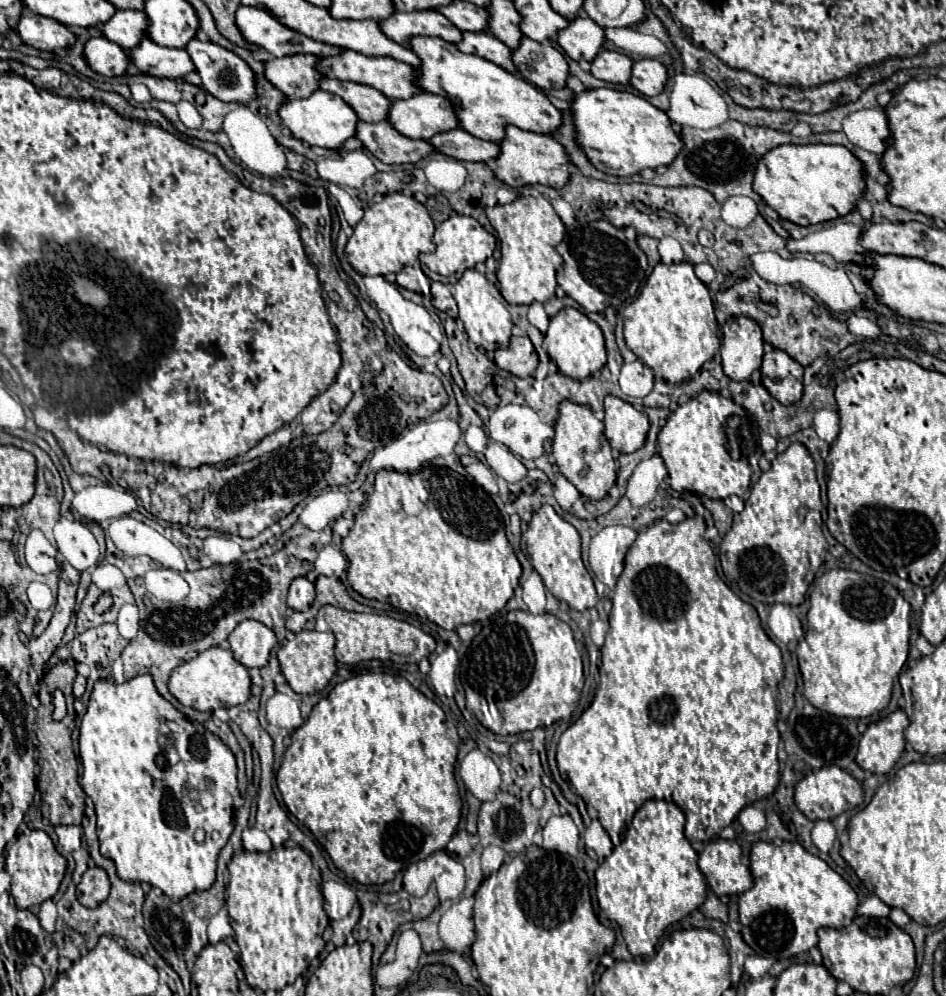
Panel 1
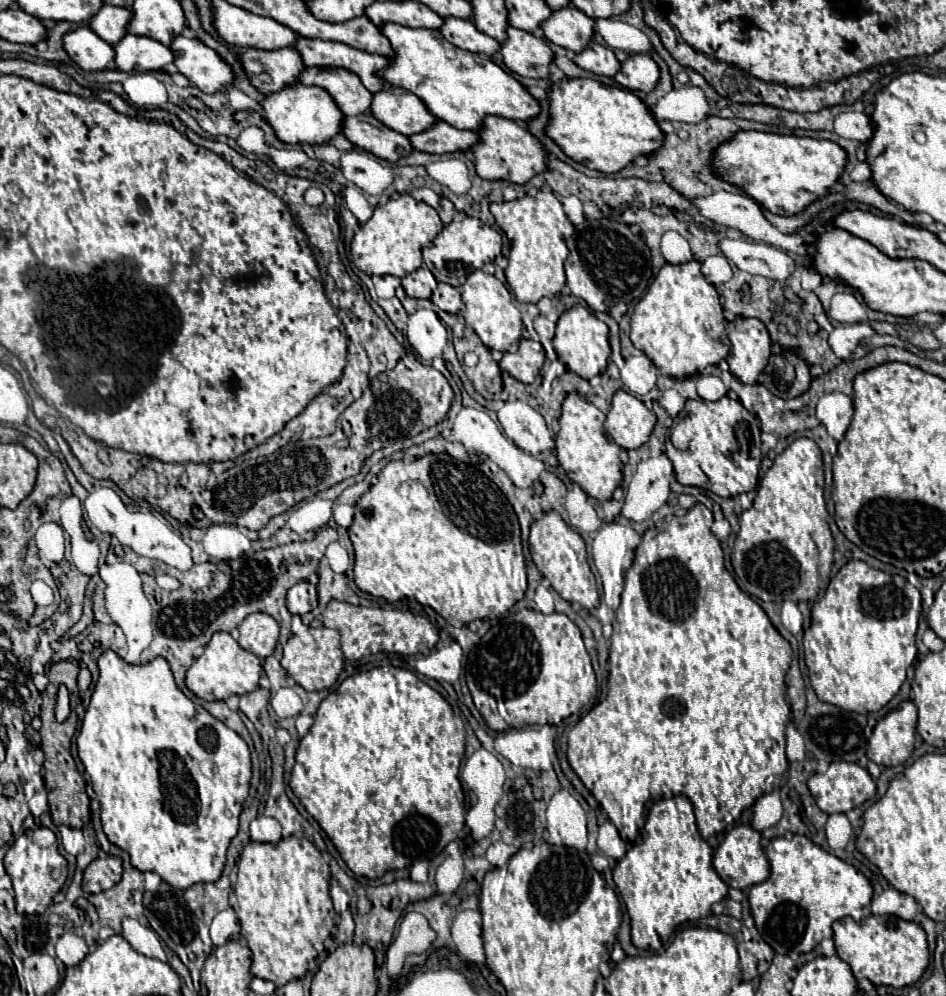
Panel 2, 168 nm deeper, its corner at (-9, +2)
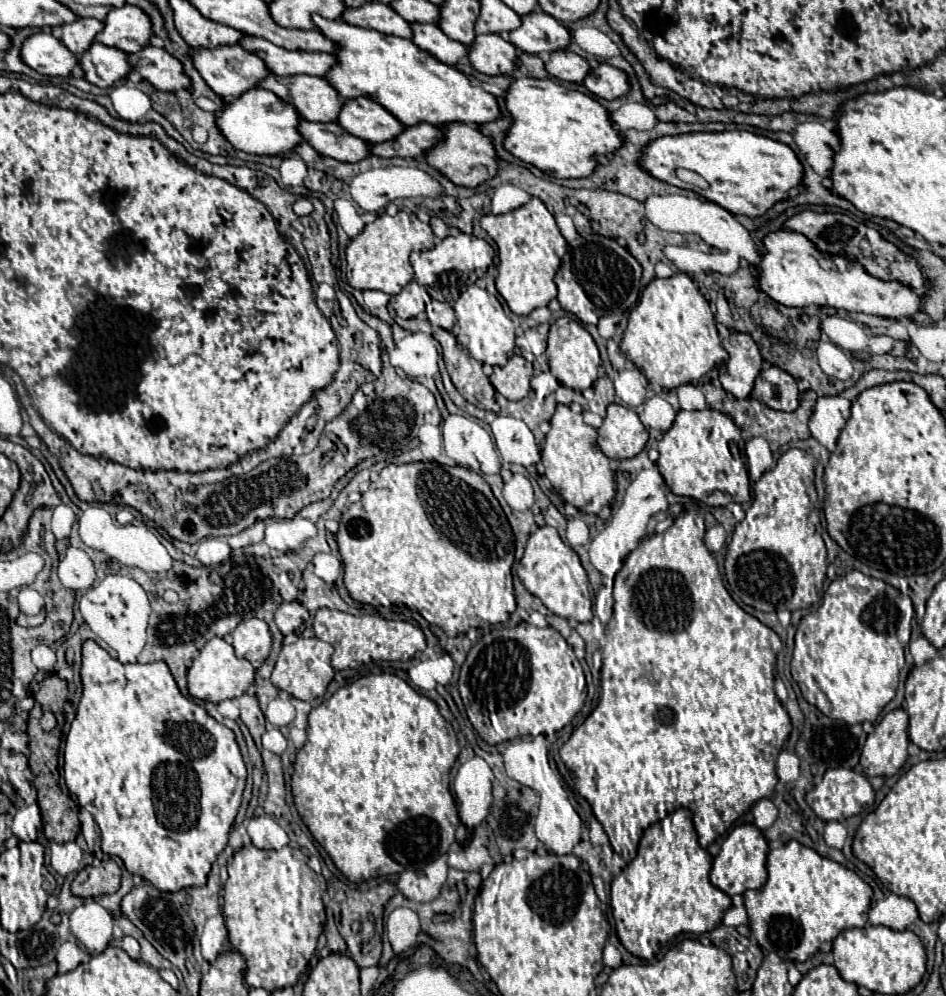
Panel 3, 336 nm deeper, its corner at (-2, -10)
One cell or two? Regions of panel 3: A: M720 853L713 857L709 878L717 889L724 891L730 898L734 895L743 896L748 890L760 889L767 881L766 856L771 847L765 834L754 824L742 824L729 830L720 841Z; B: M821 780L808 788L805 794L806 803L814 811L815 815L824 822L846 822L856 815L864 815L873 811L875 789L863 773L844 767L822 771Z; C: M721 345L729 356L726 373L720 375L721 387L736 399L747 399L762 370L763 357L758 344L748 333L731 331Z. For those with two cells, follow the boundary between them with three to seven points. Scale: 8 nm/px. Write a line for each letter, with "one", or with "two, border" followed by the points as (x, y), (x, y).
A: one
B: one
C: one

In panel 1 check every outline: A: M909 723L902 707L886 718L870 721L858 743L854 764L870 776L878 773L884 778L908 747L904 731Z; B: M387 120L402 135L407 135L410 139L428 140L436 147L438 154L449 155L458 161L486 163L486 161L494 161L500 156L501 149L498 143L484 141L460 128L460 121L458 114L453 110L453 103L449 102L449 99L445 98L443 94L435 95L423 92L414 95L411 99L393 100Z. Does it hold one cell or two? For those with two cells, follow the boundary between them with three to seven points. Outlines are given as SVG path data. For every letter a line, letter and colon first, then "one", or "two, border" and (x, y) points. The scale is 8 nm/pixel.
A: one
B: two, border (459, 128), (452, 128), (434, 134), (427, 139)

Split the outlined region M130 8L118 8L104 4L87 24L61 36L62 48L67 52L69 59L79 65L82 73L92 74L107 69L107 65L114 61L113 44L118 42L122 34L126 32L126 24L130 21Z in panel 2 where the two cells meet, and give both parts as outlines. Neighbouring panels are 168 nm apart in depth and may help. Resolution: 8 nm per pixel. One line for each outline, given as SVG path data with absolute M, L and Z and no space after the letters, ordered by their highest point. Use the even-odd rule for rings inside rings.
M104 4L93 17L90 17L86 25L105 41L105 44L113 46L114 42L118 42L126 32L126 24L130 21L130 16L130 8Z
M86 24L65 33L60 40L64 52L84 74L105 70L114 61L113 46L105 44Z

